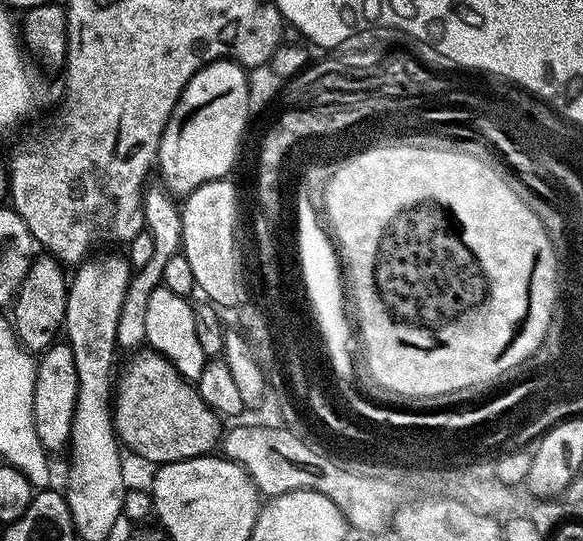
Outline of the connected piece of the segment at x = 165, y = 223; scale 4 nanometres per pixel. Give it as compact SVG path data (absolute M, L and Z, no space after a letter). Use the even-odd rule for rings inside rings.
M150 186L145 195L145 224L148 234L155 241L152 259L132 278L118 325L117 344L128 353L140 350L147 342L147 310L151 297L162 288L162 283L173 258L182 250L182 217L178 202L162 187Z

